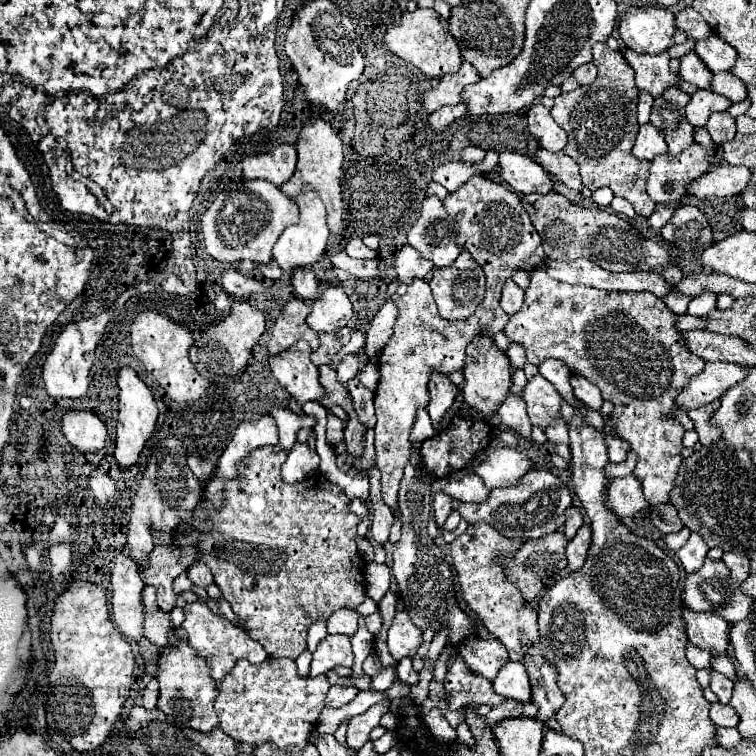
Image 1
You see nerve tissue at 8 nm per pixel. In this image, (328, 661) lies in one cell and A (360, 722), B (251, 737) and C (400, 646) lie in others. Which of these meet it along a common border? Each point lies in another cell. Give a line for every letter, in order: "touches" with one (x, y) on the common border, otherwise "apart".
A: apart
B: touches (317, 676)
C: apart

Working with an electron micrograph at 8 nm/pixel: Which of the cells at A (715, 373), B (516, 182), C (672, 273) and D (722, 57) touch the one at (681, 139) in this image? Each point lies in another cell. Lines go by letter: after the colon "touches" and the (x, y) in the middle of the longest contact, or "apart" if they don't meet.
A: apart
B: apart
C: apart
D: apart

